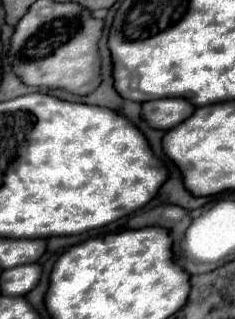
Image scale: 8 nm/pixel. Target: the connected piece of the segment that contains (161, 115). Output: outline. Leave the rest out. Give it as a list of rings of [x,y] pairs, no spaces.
[[[167,97],[167,99],[155,99],[143,103],[143,119],[147,125],[155,129],[173,129],[175,125],[183,123],[191,113],[195,111],[195,105],[191,105],[183,97]]]

